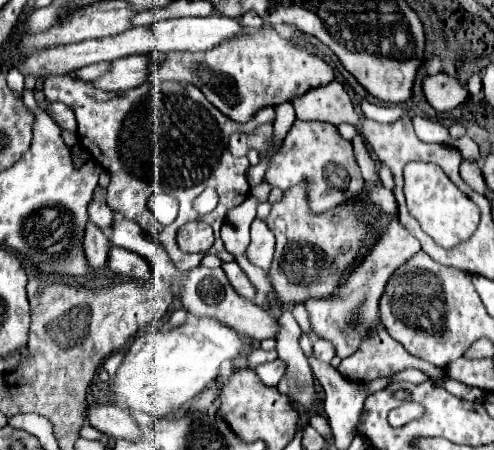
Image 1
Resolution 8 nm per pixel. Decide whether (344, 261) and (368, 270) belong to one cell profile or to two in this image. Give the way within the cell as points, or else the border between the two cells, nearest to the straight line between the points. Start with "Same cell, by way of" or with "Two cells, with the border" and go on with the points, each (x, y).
Two cells, with the border (339, 289), (343, 281), (345, 281), (345, 277), (358, 265), (359, 261), (365, 256), (365, 253), (369, 252), (370, 246), (375, 244)

